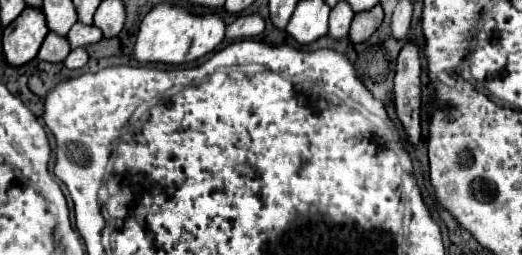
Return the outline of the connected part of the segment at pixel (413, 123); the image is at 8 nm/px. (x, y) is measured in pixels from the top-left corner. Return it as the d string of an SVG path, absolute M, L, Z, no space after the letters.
M407 43L397 59L395 73L395 111L403 129L407 133L407 141L411 145L419 143L421 123L419 123L419 107L421 107L421 53L419 47Z

